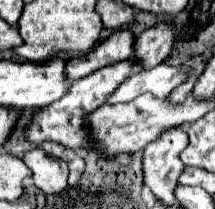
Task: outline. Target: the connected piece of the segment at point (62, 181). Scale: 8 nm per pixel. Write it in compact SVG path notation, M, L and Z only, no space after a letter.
M35 147L25 153L25 165L33 173L35 187L43 193L63 193L67 189L67 169L61 161L53 161L41 147Z

